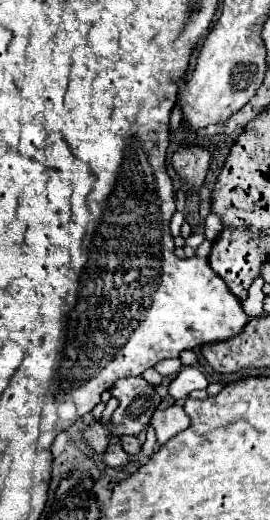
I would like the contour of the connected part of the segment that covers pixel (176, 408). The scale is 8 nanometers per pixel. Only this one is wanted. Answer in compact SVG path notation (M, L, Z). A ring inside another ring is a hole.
M172 405L166 411L156 411L152 415L152 425L156 429L156 437L158 443L164 445L166 441L170 441L174 435L178 435L180 431L190 427L190 417L184 413L184 409L180 405Z

